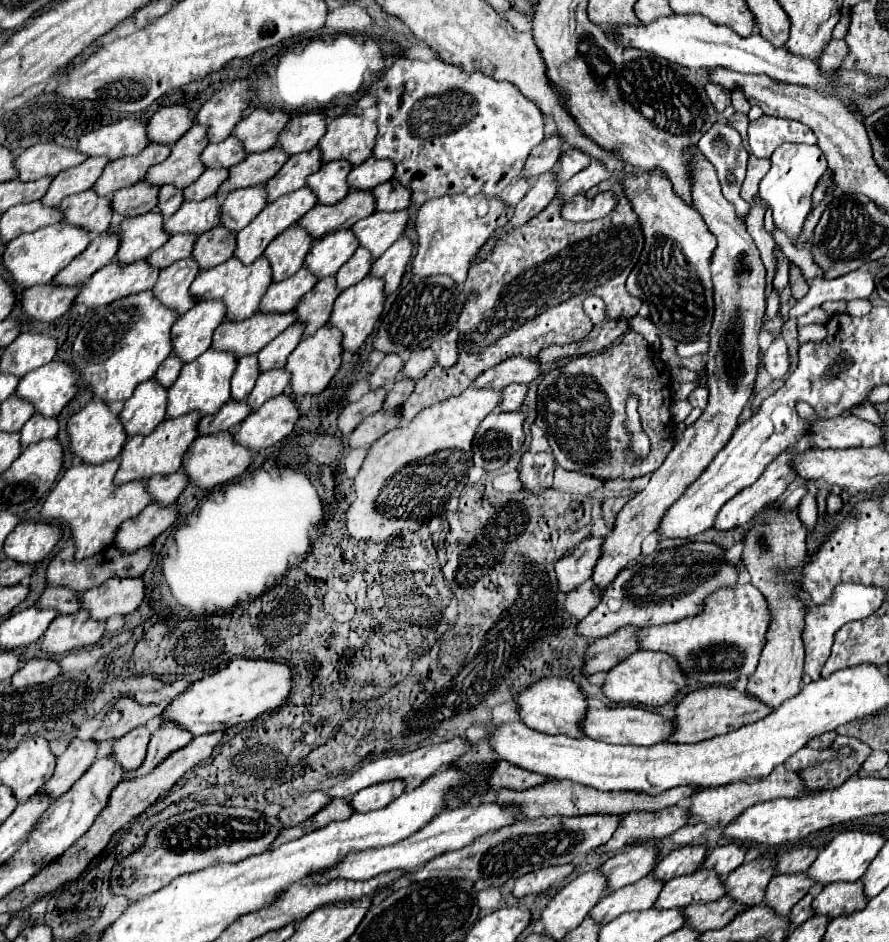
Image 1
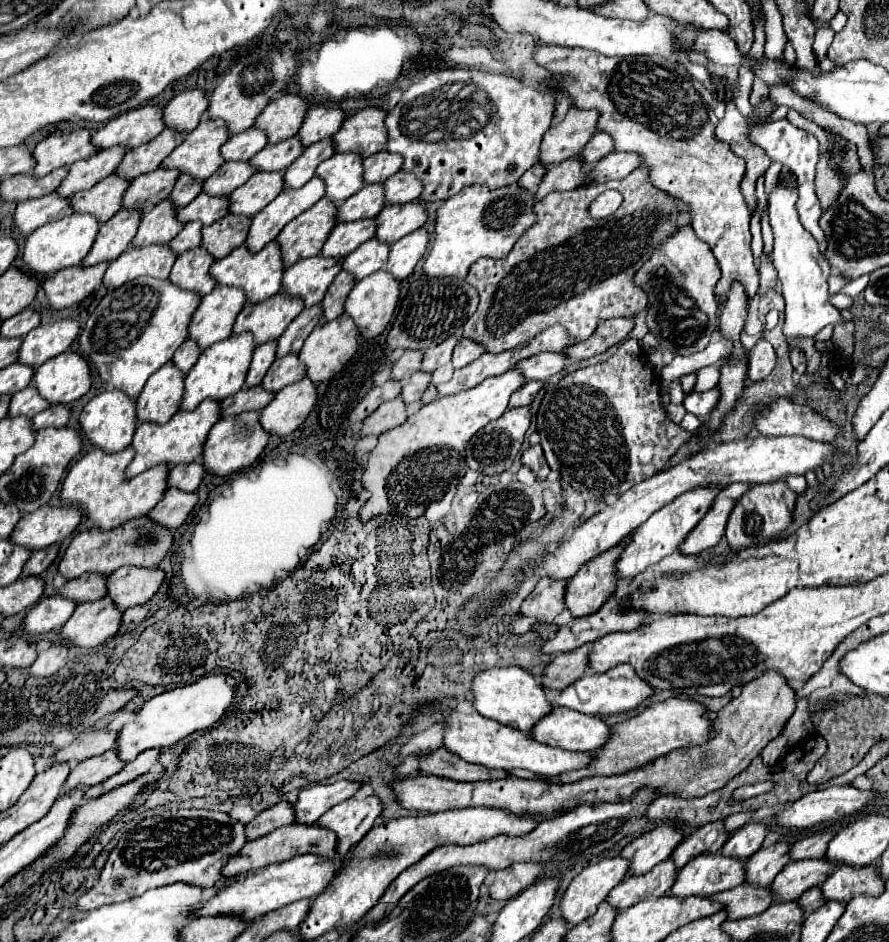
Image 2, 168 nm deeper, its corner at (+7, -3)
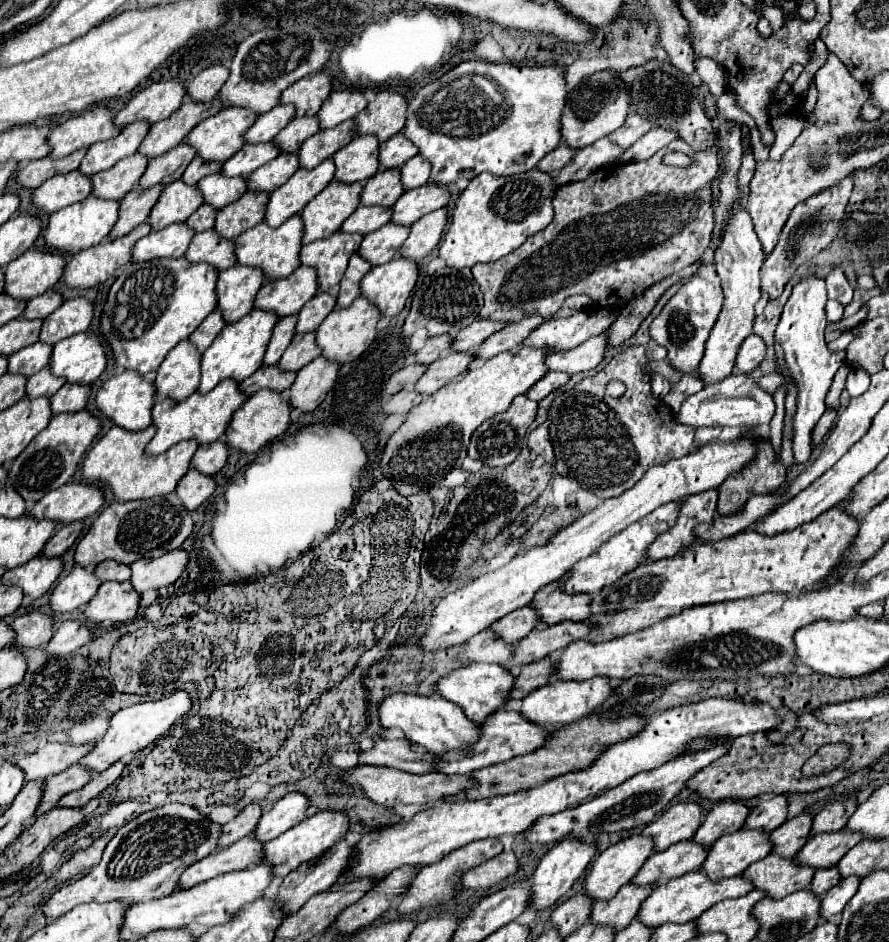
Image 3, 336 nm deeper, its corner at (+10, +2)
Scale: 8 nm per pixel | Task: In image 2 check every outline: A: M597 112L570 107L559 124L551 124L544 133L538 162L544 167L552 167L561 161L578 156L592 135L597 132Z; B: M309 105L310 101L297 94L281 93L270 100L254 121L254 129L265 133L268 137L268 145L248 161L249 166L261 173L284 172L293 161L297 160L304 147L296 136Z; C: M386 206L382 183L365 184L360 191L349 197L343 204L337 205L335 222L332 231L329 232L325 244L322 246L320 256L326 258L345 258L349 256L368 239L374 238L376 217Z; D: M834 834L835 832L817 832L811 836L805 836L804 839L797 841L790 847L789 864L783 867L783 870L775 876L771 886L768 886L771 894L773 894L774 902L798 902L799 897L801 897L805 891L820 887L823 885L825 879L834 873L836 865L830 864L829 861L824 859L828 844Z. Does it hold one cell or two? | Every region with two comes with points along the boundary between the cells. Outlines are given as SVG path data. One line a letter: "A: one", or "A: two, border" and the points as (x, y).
A: one
B: two, border (295, 136), (280, 140), (274, 144), (268, 144)
C: two, border (373, 218), (354, 220), (336, 223)
D: two, border (823, 858), (804, 858), (790, 861)

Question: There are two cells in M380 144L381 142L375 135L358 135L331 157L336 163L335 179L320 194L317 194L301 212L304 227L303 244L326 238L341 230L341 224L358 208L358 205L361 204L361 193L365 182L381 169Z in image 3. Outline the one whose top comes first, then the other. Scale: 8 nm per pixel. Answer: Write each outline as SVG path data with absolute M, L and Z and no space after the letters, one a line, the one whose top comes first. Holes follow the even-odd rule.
M358 135L331 158L336 163L335 179L352 184L367 182L378 173L379 146L381 142L375 135Z
M333 179L320 194L317 194L301 212L304 236L303 244L331 236L341 230L341 224L361 204L365 183L345 184Z

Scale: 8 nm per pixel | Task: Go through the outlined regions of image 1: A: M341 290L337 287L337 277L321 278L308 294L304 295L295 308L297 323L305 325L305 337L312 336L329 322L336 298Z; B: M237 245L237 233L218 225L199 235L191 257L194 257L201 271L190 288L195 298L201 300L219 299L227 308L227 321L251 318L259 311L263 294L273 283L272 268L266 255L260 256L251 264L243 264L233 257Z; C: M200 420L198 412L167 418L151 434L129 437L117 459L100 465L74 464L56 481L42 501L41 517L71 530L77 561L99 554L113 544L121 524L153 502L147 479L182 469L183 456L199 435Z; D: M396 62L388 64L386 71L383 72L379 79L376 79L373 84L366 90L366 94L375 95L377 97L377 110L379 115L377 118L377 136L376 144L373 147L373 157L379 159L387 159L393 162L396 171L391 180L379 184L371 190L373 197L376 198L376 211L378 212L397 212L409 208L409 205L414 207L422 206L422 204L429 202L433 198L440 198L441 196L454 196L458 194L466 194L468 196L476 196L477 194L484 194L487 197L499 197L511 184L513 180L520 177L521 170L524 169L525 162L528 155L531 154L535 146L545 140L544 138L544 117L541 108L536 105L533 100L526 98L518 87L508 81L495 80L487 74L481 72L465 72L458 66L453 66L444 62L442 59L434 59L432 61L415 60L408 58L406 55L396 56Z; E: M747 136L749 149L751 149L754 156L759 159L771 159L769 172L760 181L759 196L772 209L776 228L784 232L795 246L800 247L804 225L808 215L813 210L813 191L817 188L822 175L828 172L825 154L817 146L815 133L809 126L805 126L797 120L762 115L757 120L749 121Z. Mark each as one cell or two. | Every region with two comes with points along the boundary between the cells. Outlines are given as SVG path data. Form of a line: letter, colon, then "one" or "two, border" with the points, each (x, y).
A: one
B: two, border (232, 257), (213, 267), (201, 270)
C: two, border (119, 457), (119, 466), (113, 478), (118, 485), (130, 480), (146, 479)
D: two, border (393, 178), (405, 185), (410, 191), (411, 204)
E: two, border (816, 145), (803, 142), (785, 142), (771, 154), (771, 158)

